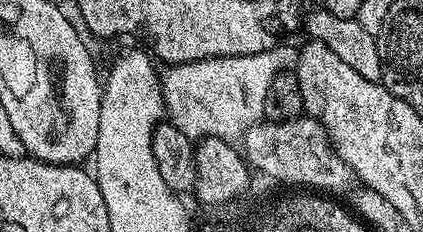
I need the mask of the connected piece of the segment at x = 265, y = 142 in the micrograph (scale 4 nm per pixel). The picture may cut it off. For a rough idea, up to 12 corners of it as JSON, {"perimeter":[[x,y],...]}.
{"perimeter":[[316,118],[256,122],[254,171],[293,186],[348,191],[353,169]]}

